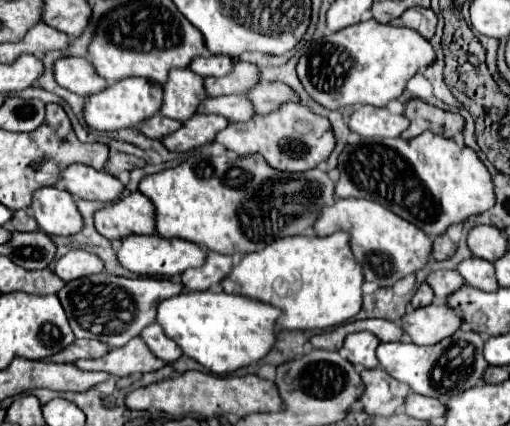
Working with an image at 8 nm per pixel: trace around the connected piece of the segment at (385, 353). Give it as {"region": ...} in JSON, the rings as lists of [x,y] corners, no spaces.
{"region":[[[460,329],[458,333],[454,333],[454,337],[448,337],[430,347],[420,347],[412,342],[402,341],[380,343],[376,349],[376,357],[384,371],[388,371],[394,379],[410,385],[414,393],[436,397],[446,403],[450,397],[482,383],[482,375],[488,369],[488,361],[484,359],[482,349],[482,335],[470,329]]]}

